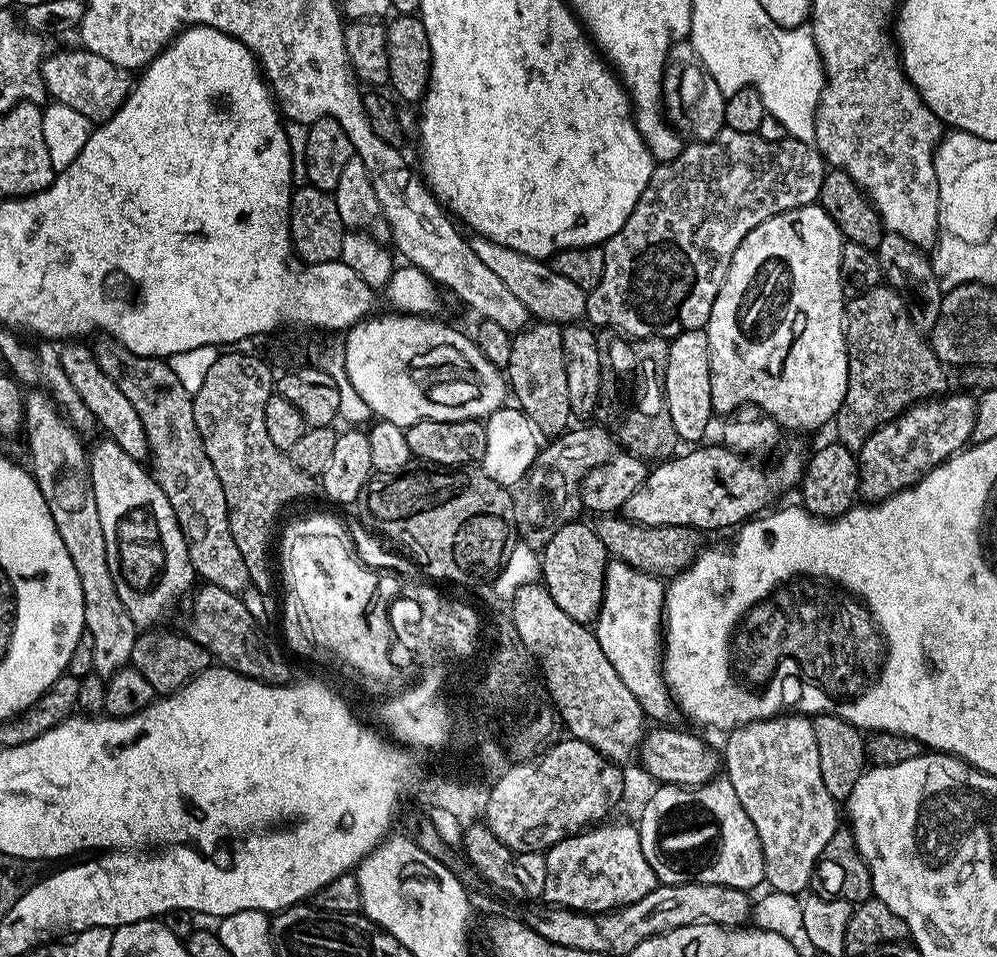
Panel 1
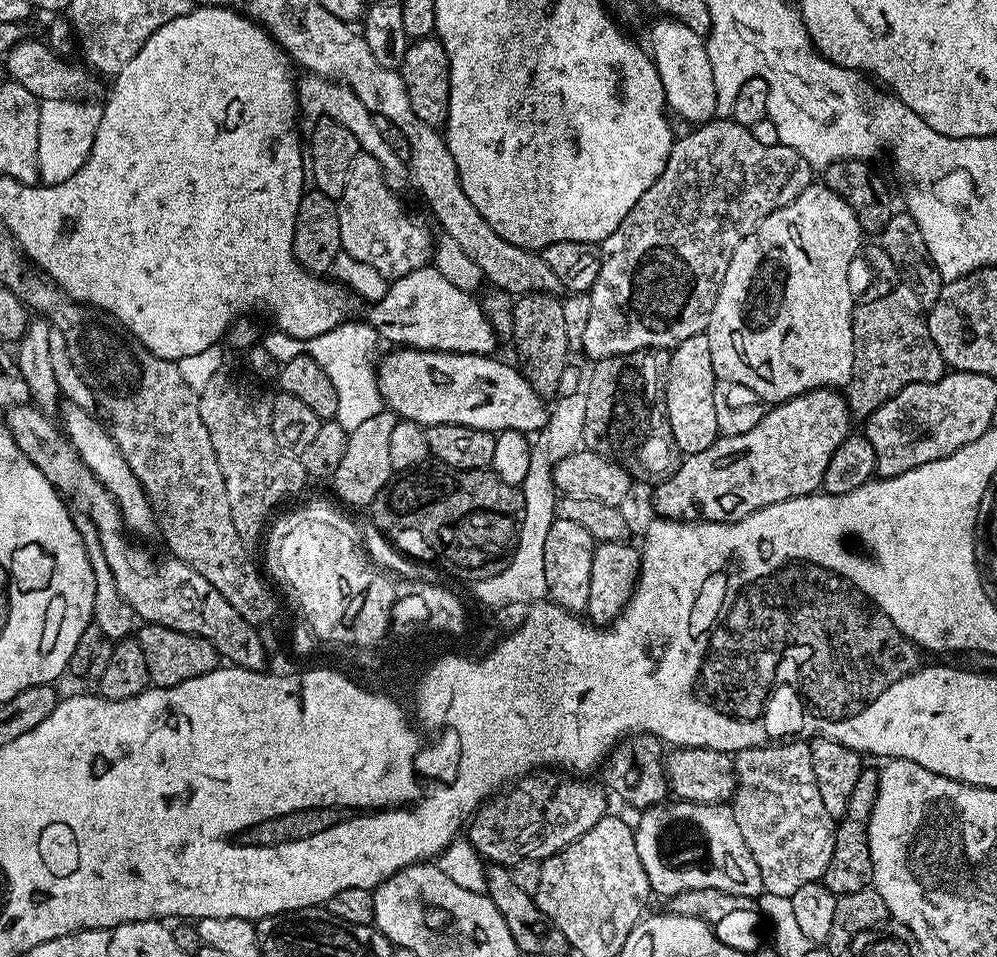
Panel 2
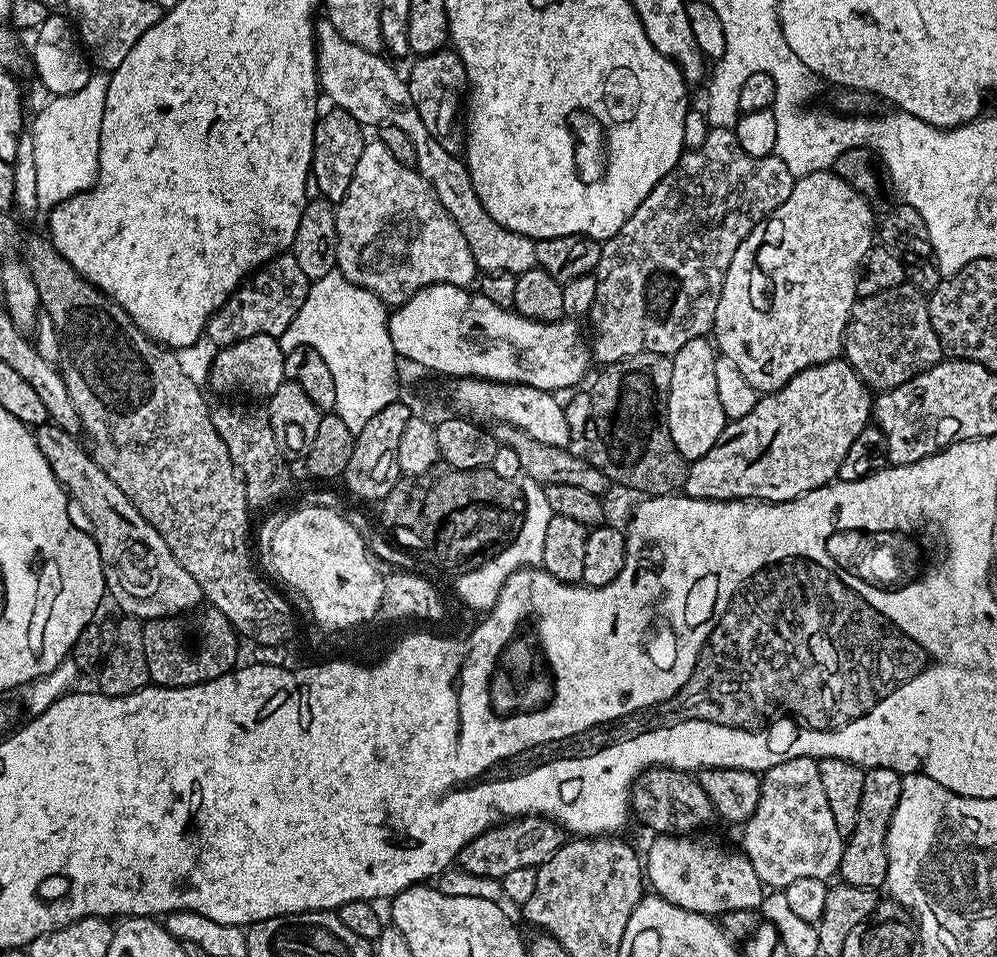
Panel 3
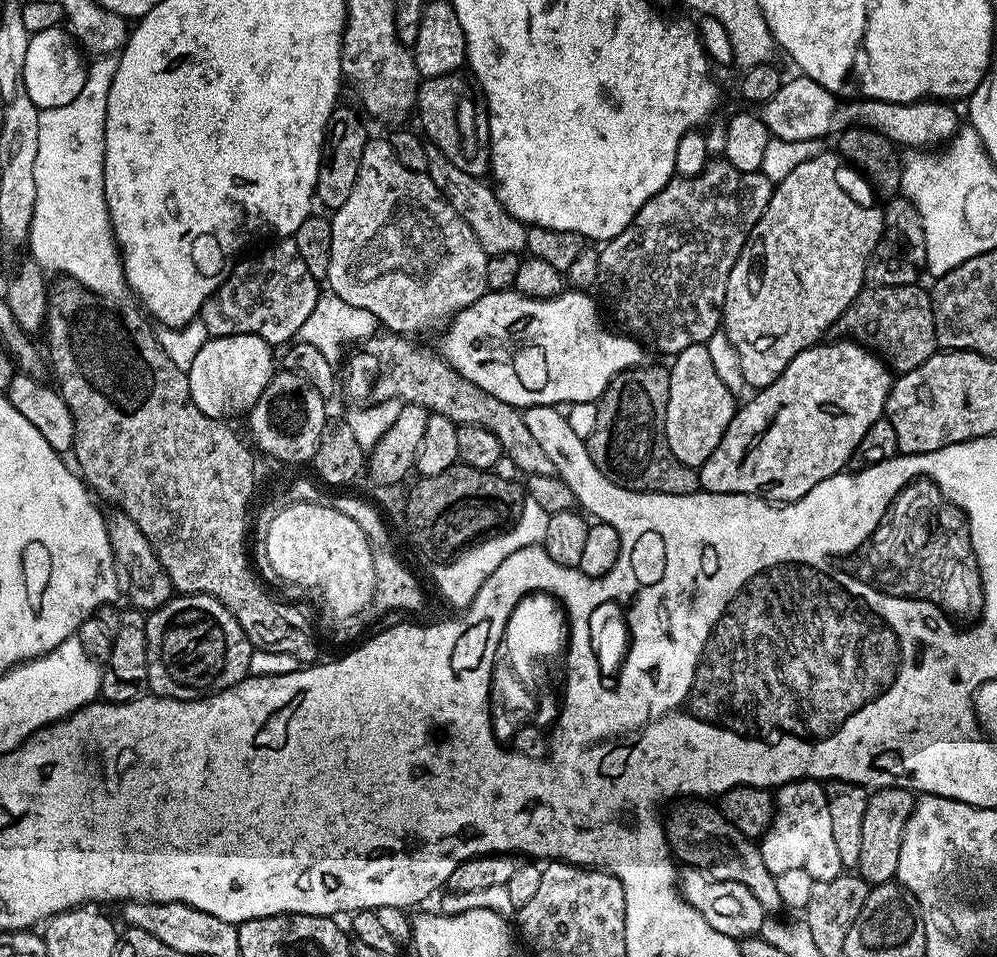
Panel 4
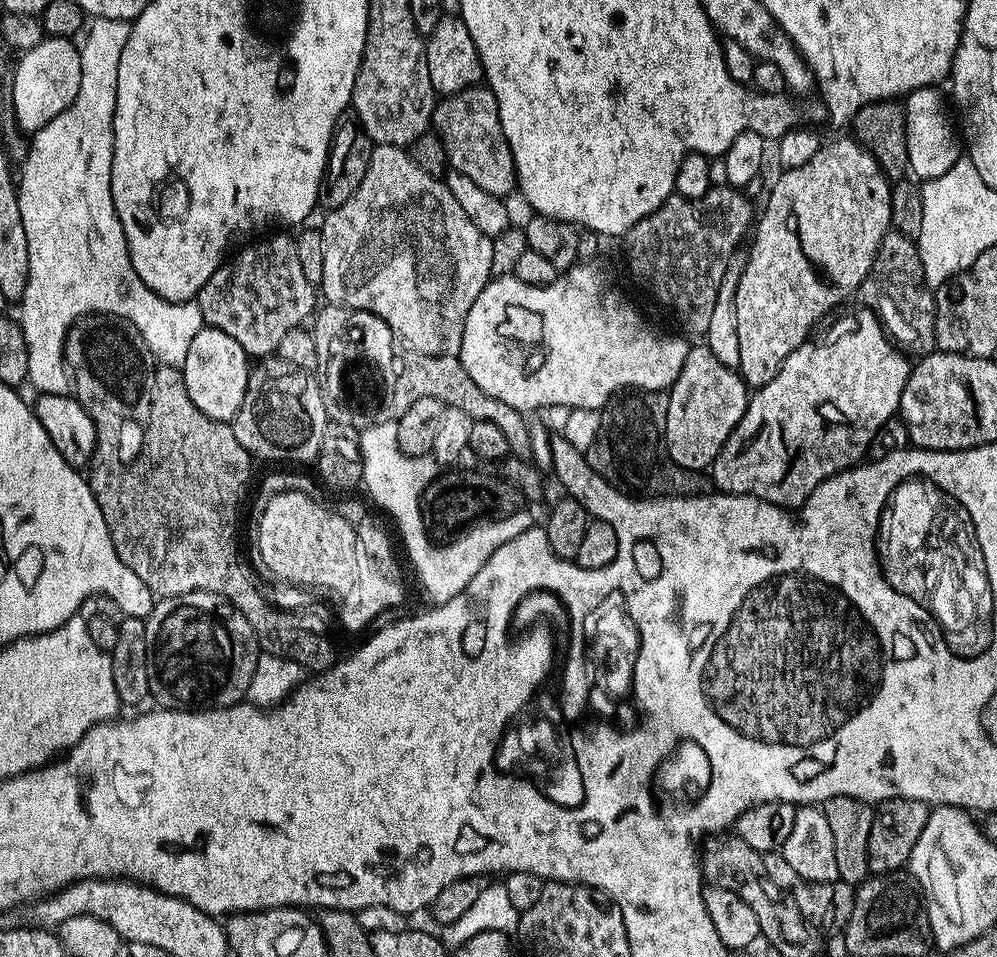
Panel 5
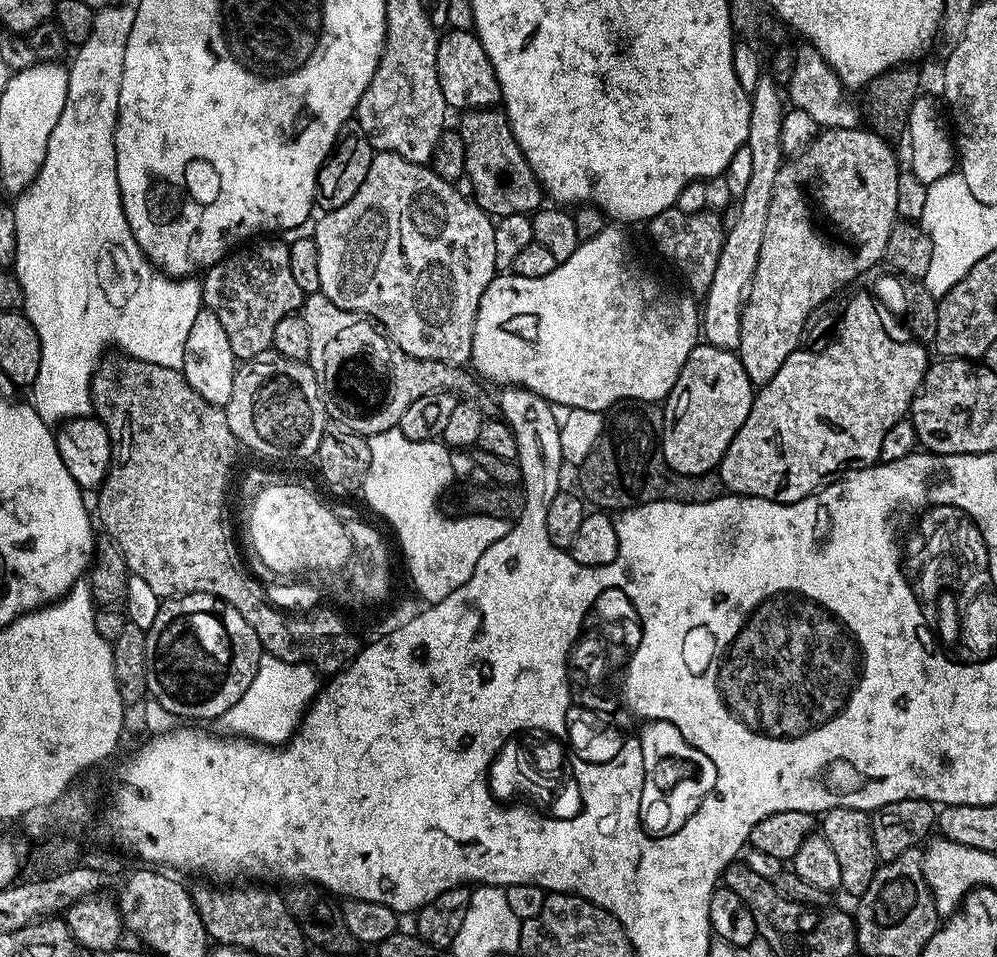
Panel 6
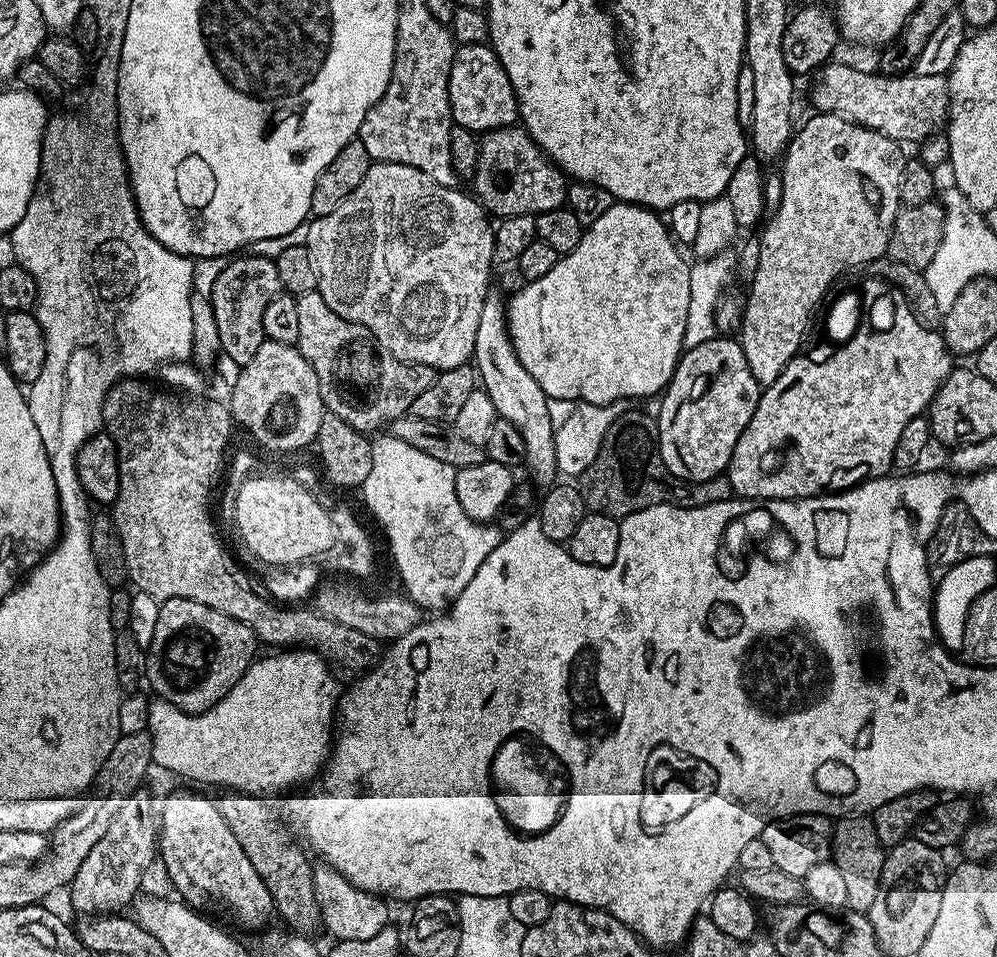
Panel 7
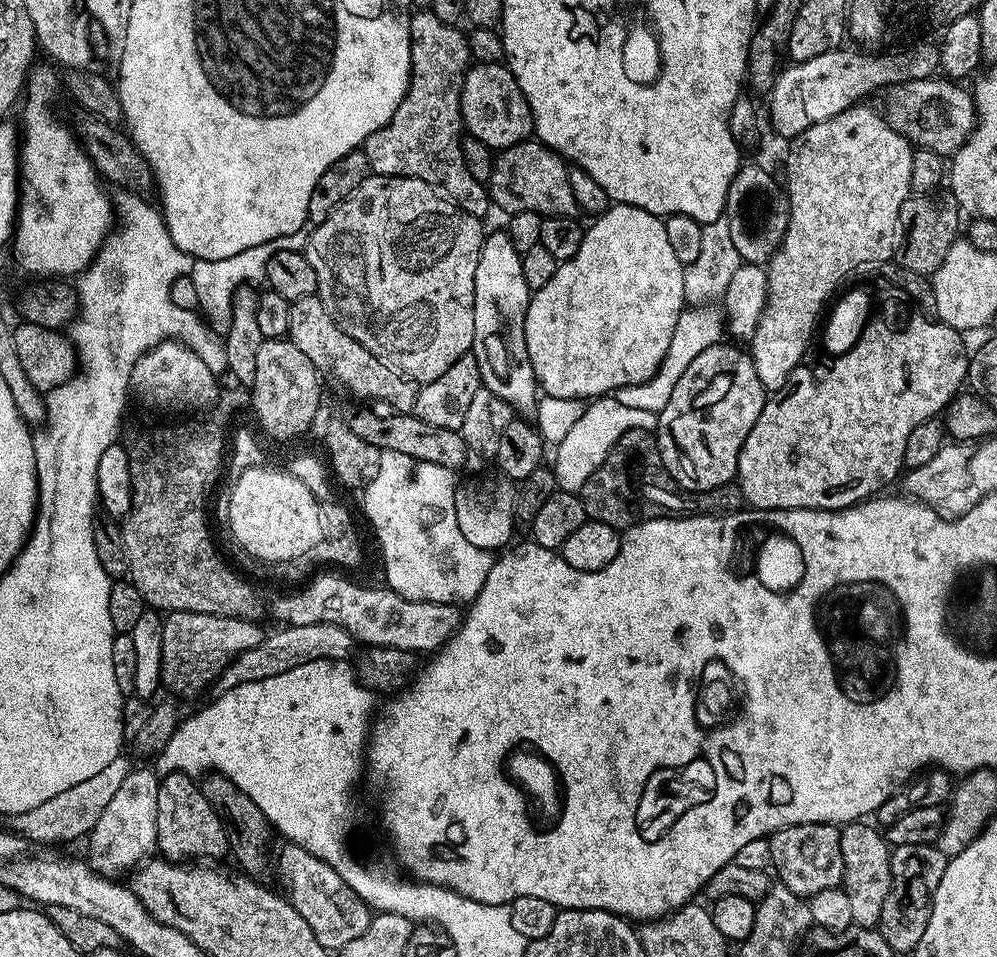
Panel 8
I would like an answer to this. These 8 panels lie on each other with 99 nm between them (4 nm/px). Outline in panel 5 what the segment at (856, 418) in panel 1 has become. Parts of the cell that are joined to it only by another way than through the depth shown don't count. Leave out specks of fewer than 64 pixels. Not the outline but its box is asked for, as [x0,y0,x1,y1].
[859,278,937,358]

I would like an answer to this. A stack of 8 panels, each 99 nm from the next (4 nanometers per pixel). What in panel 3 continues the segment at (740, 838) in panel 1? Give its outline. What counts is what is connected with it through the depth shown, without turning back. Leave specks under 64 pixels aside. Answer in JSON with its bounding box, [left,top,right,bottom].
[646,834,766,918]

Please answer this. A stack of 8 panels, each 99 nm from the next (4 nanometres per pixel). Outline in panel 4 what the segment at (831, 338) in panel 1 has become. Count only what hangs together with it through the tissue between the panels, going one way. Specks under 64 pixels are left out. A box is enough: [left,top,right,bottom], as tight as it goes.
[722,154,886,390]

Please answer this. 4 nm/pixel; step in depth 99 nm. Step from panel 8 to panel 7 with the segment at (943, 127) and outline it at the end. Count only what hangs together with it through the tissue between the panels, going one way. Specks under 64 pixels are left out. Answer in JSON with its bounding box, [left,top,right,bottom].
[812,62,948,142]

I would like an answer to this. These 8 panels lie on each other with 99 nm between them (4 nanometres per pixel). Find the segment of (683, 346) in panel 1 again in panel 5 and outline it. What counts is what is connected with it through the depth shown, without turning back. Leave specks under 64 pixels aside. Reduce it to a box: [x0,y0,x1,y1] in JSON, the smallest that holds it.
[664,346,750,469]

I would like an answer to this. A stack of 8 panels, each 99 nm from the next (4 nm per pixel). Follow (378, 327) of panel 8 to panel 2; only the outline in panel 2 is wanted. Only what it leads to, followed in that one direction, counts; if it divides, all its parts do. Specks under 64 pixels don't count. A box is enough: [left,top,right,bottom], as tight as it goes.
[336,152,433,281]

